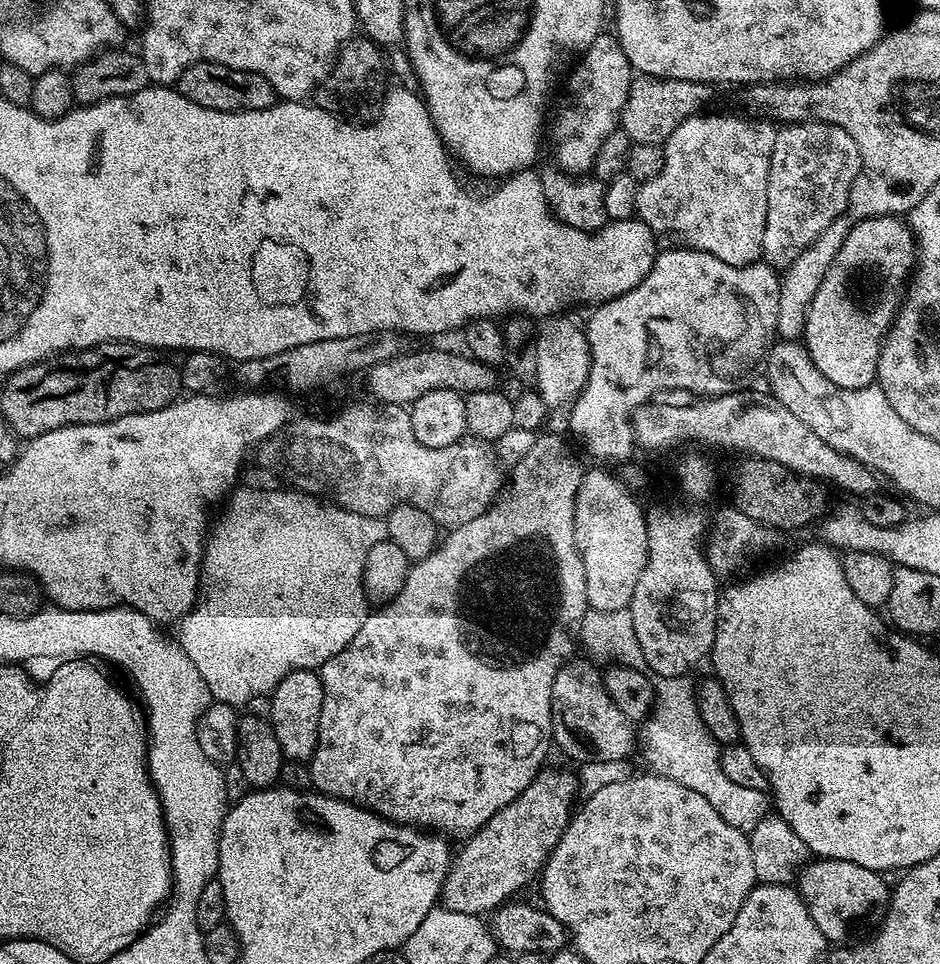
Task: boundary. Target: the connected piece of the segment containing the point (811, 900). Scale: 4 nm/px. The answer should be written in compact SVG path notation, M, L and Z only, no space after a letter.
M816 858L799 869L798 891L810 910L810 918L814 918L814 926L822 930L825 941L844 942L855 924L888 911L890 884L884 880L887 879L881 873L866 870L866 866L854 862Z

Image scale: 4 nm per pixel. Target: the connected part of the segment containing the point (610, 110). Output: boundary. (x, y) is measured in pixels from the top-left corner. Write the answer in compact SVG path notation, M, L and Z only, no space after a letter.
M601 34L590 42L567 76L563 81L564 93L560 96L556 117L550 120L552 144L556 147L554 160L566 172L588 174L592 170L592 160L598 154L598 146L602 146L602 142L617 131L620 115L630 94L634 69L615 35Z

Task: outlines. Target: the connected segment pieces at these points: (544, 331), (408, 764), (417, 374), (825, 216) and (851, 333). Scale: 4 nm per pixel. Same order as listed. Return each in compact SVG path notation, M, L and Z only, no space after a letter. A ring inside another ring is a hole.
M569 313L557 314L545 319L537 329L533 344L535 346L535 374L534 388L550 410L564 402L569 403L576 395L579 395L589 378L589 370L592 365L592 355L589 350L587 331L583 329L583 321L578 320Z
M537 435L532 445L524 452L524 457L517 462L512 468L512 485L505 487L500 495L496 497L496 502L491 504L489 508L482 514L478 514L478 518L470 518L470 522L465 524L457 524L451 529L452 532L448 537L441 539L437 543L436 548L430 555L421 560L415 561L408 569L408 577L402 584L402 588L398 591L397 596L386 604L379 605L376 612L369 611L365 615L362 622L362 630L358 630L358 634L354 634L354 642L350 642L350 646L346 646L346 650L342 650L338 654L334 654L334 658L327 660L324 665L318 669L318 675L322 682L322 690L324 697L322 698L322 718L318 722L318 746L314 750L310 761L312 770L312 788L317 793L333 796L336 800L347 800L349 804L357 804L361 808L367 809L370 812L375 812L376 815L384 817L385 820L392 820L395 824L407 824L409 826L419 826L424 830L431 830L436 834L443 834L445 837L453 838L452 836L460 836L459 838L467 838L474 832L480 831L483 824L488 823L488 820L499 808L504 808L509 804L515 796L526 790L526 786L530 786L530 782L535 779L536 775L545 767L544 759L548 756L548 744L550 748L550 733L552 731L552 687L554 686L554 678L558 674L558 670L573 659L574 652L572 647L576 648L578 644L577 628L580 624L585 611L589 609L588 599L586 598L586 580L584 574L584 563L576 549L576 539L574 538L574 506L576 505L576 495L580 489L580 477L582 475L582 467L578 461L572 457L572 452L568 449L568 444L560 436L540 436Z
M424 348L421 352L405 351L404 355L378 362L367 369L368 388L372 391L371 399L382 404L411 406L422 394L430 390L454 390L461 394L496 388L497 369L490 364L483 364L474 357L460 352L447 352L444 348Z
M792 122L781 127L776 133L774 150L770 154L770 178L766 186L766 230L764 231L764 251L767 263L777 270L785 270L802 254L804 248L811 246L816 238L836 218L846 210L850 198L850 186L860 172L860 151L856 140L833 124L800 124ZM784 236L792 244L784 244Z
M881 216L869 220L868 224L863 221L854 226L838 254L835 254L809 306L802 337L803 347L812 360L812 365L840 388L867 388L876 380L876 367L880 362L876 357L876 346L892 314L899 278L912 256L911 241L900 224L893 220L883 220Z

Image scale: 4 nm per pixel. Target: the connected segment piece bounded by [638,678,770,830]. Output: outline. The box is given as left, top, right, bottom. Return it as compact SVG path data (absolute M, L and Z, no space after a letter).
M668 678L661 683L664 685L659 685L655 705L638 732L639 747L644 747L644 760L655 775L670 778L678 782L678 786L702 794L702 798L706 798L730 826L750 830L763 816L769 815L769 797L758 790L746 790L722 774L721 745L716 743L699 716L694 688L684 683L688 682Z

